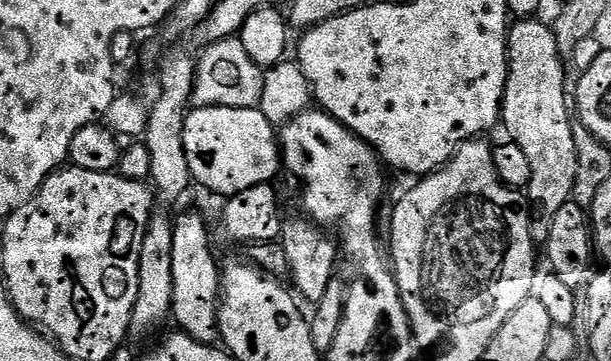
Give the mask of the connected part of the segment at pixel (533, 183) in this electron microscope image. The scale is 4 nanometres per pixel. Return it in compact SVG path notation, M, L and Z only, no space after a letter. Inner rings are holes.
M522 18L514 23L509 25L506 38L508 67L500 124L506 127L510 135L507 137L512 143L524 150L528 166L532 166L528 189L529 199L532 204L534 199L533 207L536 209L532 216L532 231L535 245L542 246L548 238L556 210L571 203L576 183L577 156L573 141L572 108L568 103L568 92L566 96L567 65L557 50L556 38L549 23L541 24L538 18Z

